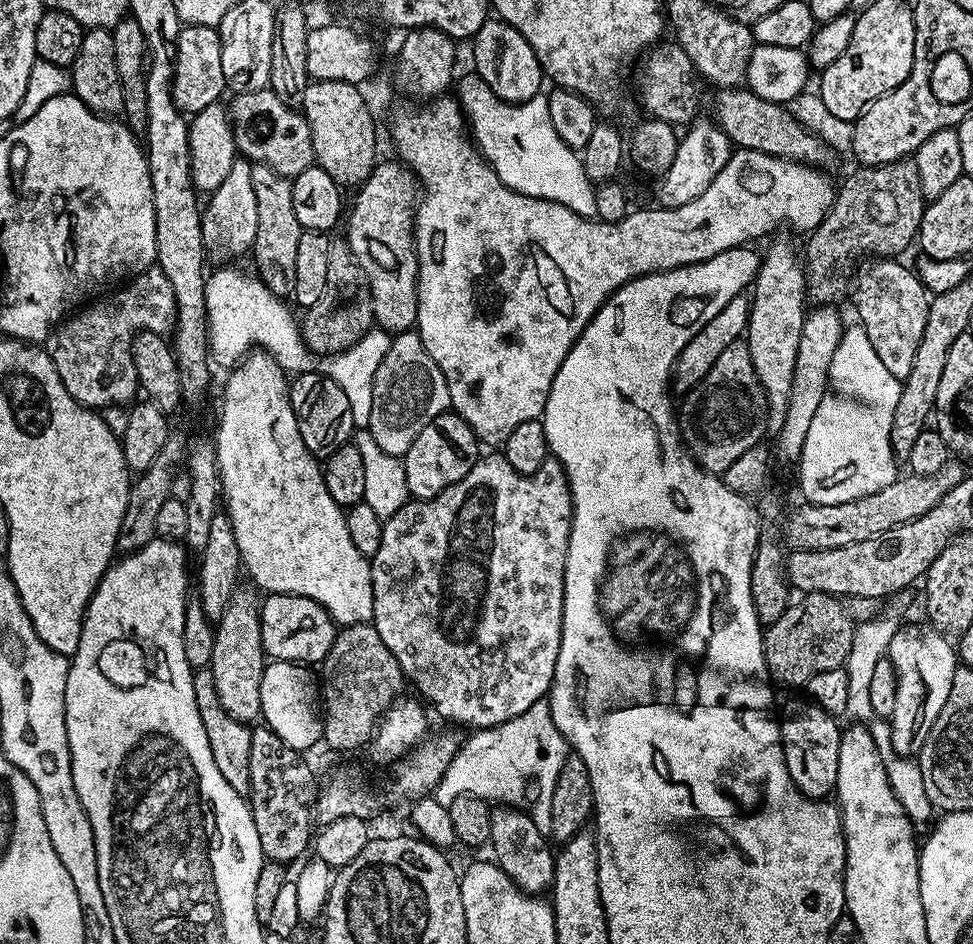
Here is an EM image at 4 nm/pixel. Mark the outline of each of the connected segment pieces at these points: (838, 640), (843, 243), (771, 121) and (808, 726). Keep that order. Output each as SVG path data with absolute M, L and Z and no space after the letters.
M810 592L799 597L800 601L789 603L788 609L778 618L778 622L767 625L764 634L764 666L767 675L773 676L780 684L807 685L814 674L822 674L822 670L834 670L847 665L848 655L856 628L843 608L841 601L835 596L828 596L824 592Z
M905 158L892 164L860 166L839 185L832 208L818 227L807 237L808 245L802 248L806 296L813 305L832 306L840 295L847 293L854 276L854 265L861 258L896 258L920 235L920 223L926 207L922 184L918 182L918 166L915 159Z
M744 86L720 88L717 93L712 100L711 119L720 125L720 129L737 149L758 150L771 156L799 160L801 164L813 166L828 166L824 164L834 159L832 148L826 142L822 142L822 138L803 128L783 103L758 98L758 94L749 92Z
M815 702L808 704L796 704L784 720L779 721L780 741L784 747L786 758L786 770L790 770L790 778L794 786L811 800L822 800L831 797L836 790L838 778L838 750L840 749L840 737L842 728L837 717L831 716L826 710L822 710Z

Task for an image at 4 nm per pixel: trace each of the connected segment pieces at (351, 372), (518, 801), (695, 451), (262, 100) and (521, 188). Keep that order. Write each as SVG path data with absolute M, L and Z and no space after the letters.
M220 266L217 272L209 271L204 282L211 363L223 370L231 370L257 348L270 353L285 373L321 371L338 382L346 398L350 398L353 425L360 430L367 429L370 410L374 406L374 374L378 374L378 366L382 366L382 358L386 358L386 350L392 345L392 336L382 328L373 327L354 346L337 352L335 356L319 357L306 346L297 317L295 320L291 310L284 305L287 303L274 295L259 277L247 276L232 267Z
M547 699L534 702L530 710L518 714L518 718L510 718L510 722L502 722L493 728L481 728L469 736L472 737L461 743L450 766L446 766L446 774L442 774L436 783L436 800L448 805L459 796L477 796L500 806L520 808L540 832L550 833L550 798L554 798L554 782L558 782L558 770L562 770L562 762L570 755L570 749L558 726L554 726Z
M741 338L730 342L722 354L718 354L718 362L710 366L710 374L698 382L698 386L683 393L678 404L678 419L680 422L680 436L684 439L684 446L688 453L696 459L697 464L708 472L722 474L730 470L735 460L741 454L746 454L754 445L761 443L768 432L768 403L762 390L762 384L758 382L758 376L754 374L754 362L750 362L750 350L747 339Z
M271 87L253 92L237 92L231 97L230 119L232 121L232 133L236 143L236 151L243 159L257 164L271 164L272 169L278 174L295 178L302 174L302 170L313 167L316 155L314 154L314 142L310 134L308 119L304 117L303 111L290 107L278 94L272 92Z
M475 75L462 77L458 84L459 80L455 95L464 110L470 135L489 166L506 186L510 186L510 190L530 198L558 202L579 216L595 217L595 187L586 178L583 159L558 138L550 123L547 95L523 100L521 104L509 104L506 100L499 100L490 86Z

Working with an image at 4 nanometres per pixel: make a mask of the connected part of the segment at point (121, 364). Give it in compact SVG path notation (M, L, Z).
M159 266L147 268L139 276L131 277L123 287L116 291L120 290L121 292L116 292L113 296L106 297L105 300L97 299L92 302L97 302L97 304L89 303L81 307L75 314L57 323L46 341L47 354L58 370L58 378L62 378L62 386L66 386L68 393L79 404L84 404L93 410L124 406L137 399L138 385L132 357L132 343L137 332L168 334L173 331L176 322L174 290L170 290L170 282L167 281L166 274L162 274Z

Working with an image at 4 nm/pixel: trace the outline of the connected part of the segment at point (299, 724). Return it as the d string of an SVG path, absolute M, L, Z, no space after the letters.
M272 660L265 663L262 674L263 723L286 746L296 752L307 753L307 748L319 745L324 738L324 713L322 711L322 692L318 680L312 677L313 669L307 664L295 664L292 660Z

